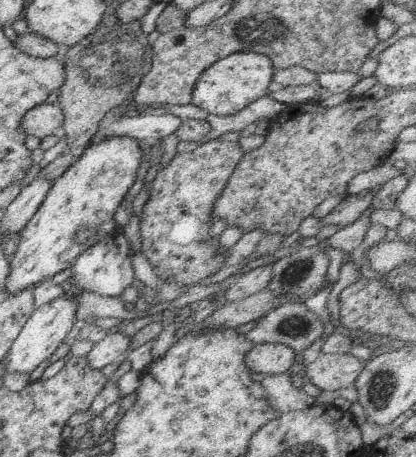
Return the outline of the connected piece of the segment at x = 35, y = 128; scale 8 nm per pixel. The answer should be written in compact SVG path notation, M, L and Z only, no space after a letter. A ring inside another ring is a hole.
M58 103L41 104L29 110L21 120L21 127L27 136L43 138L51 134L58 134L60 125L63 125L63 116Z

